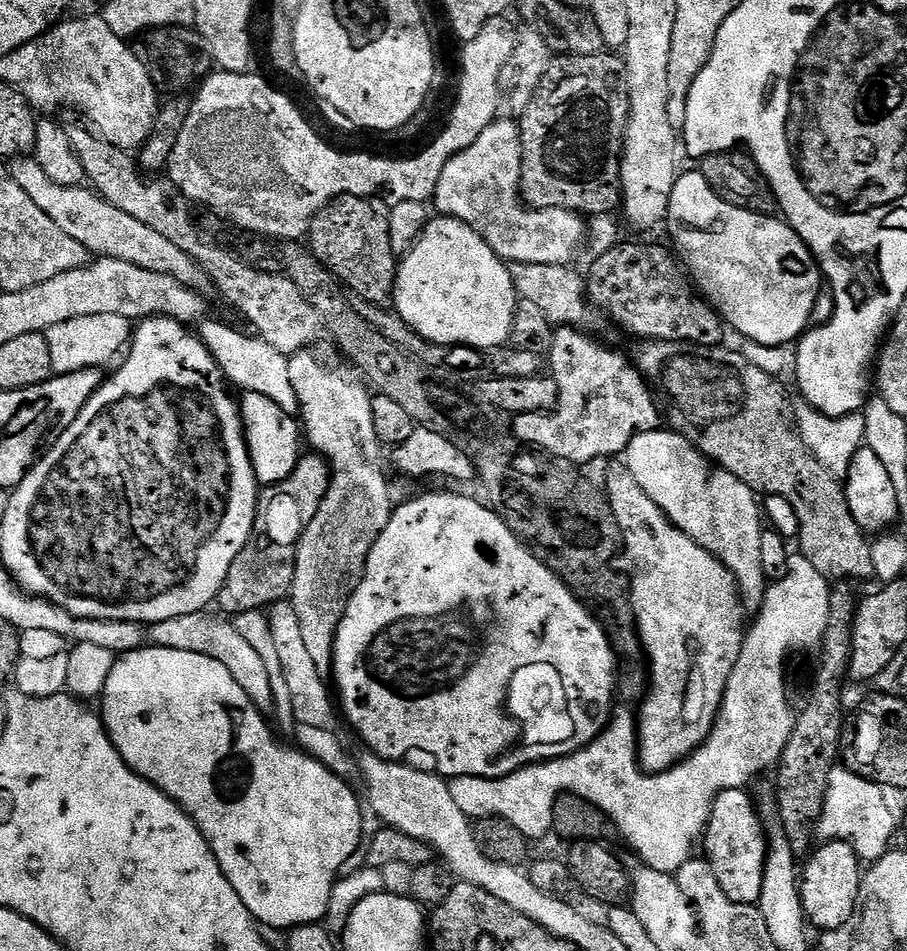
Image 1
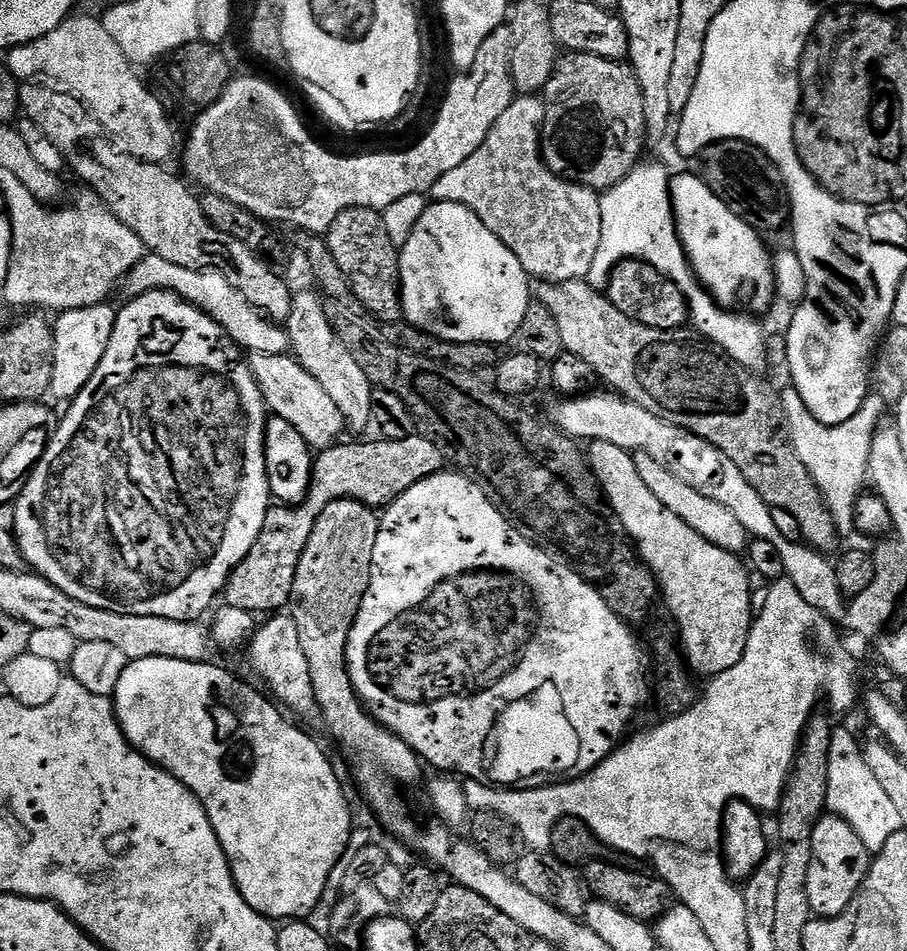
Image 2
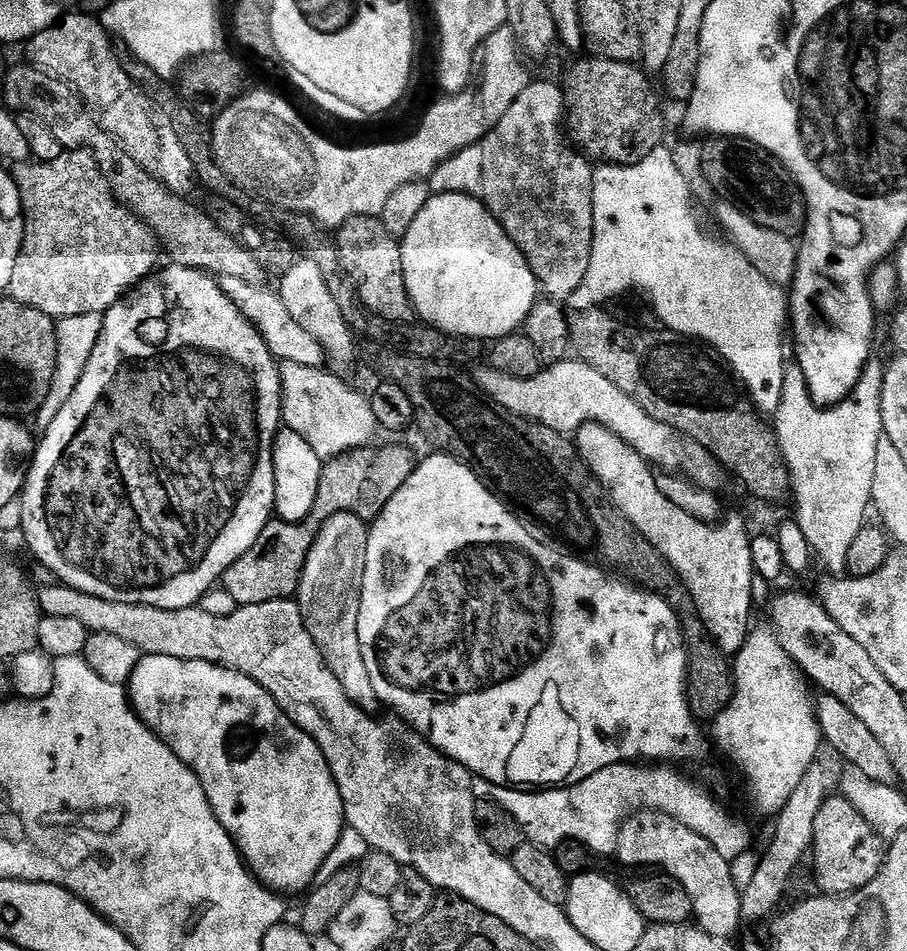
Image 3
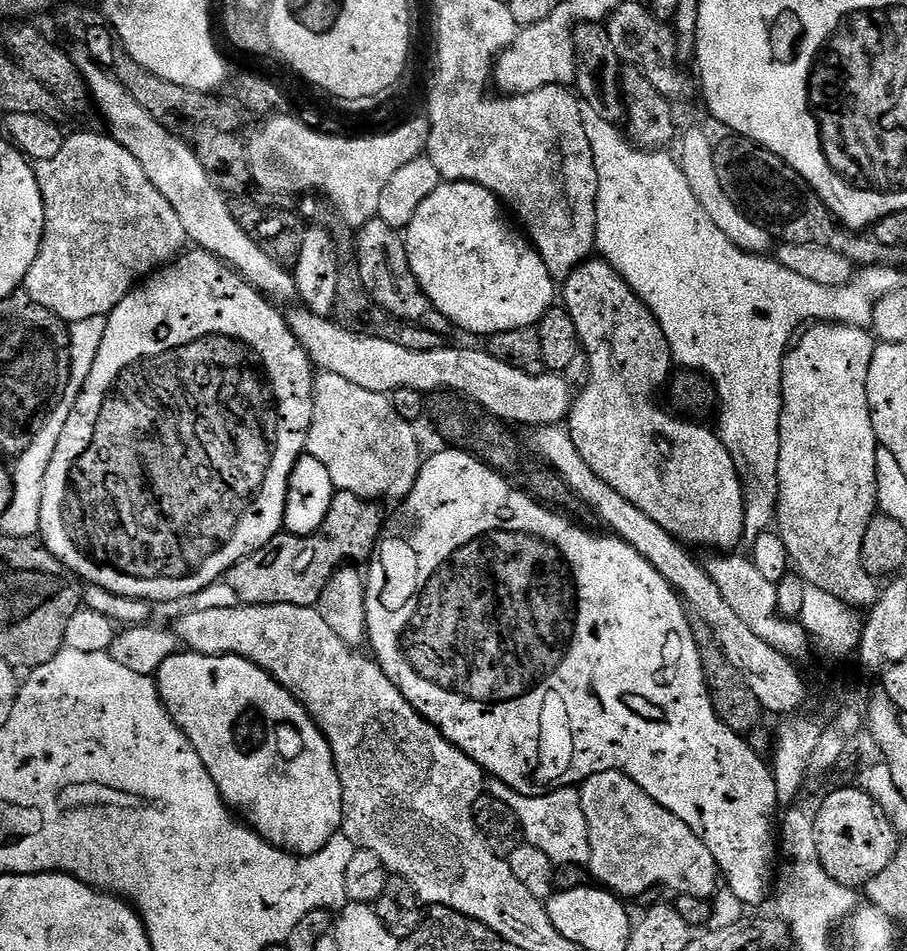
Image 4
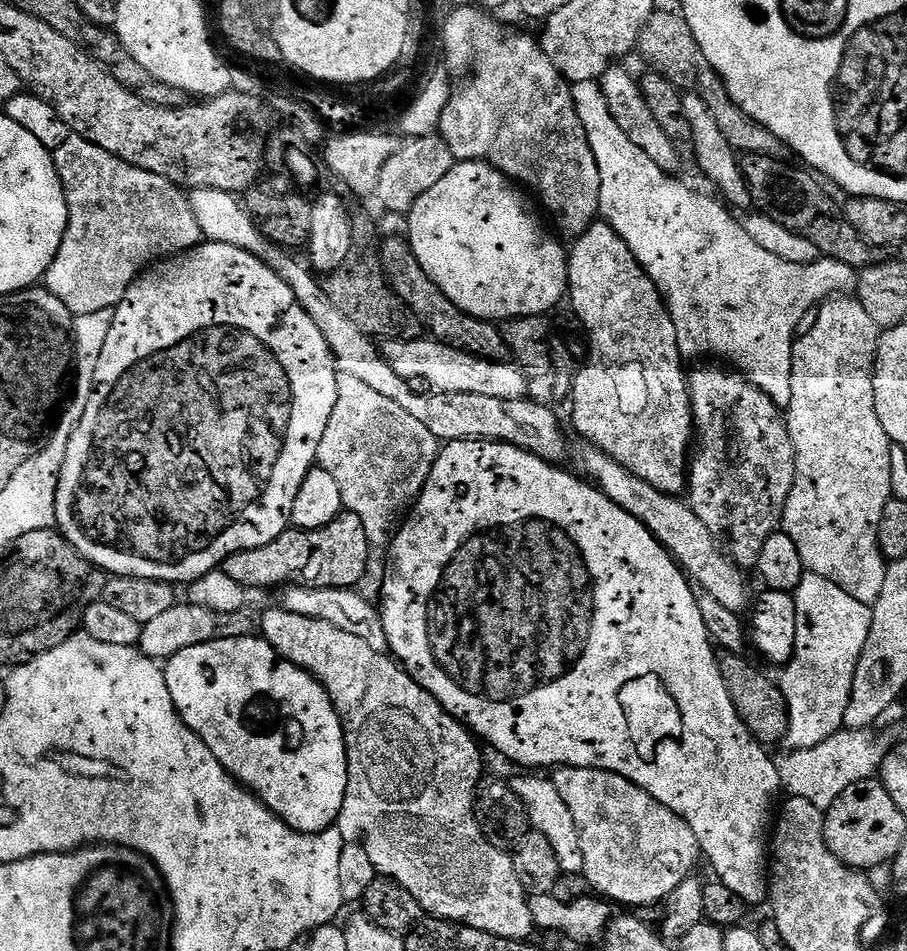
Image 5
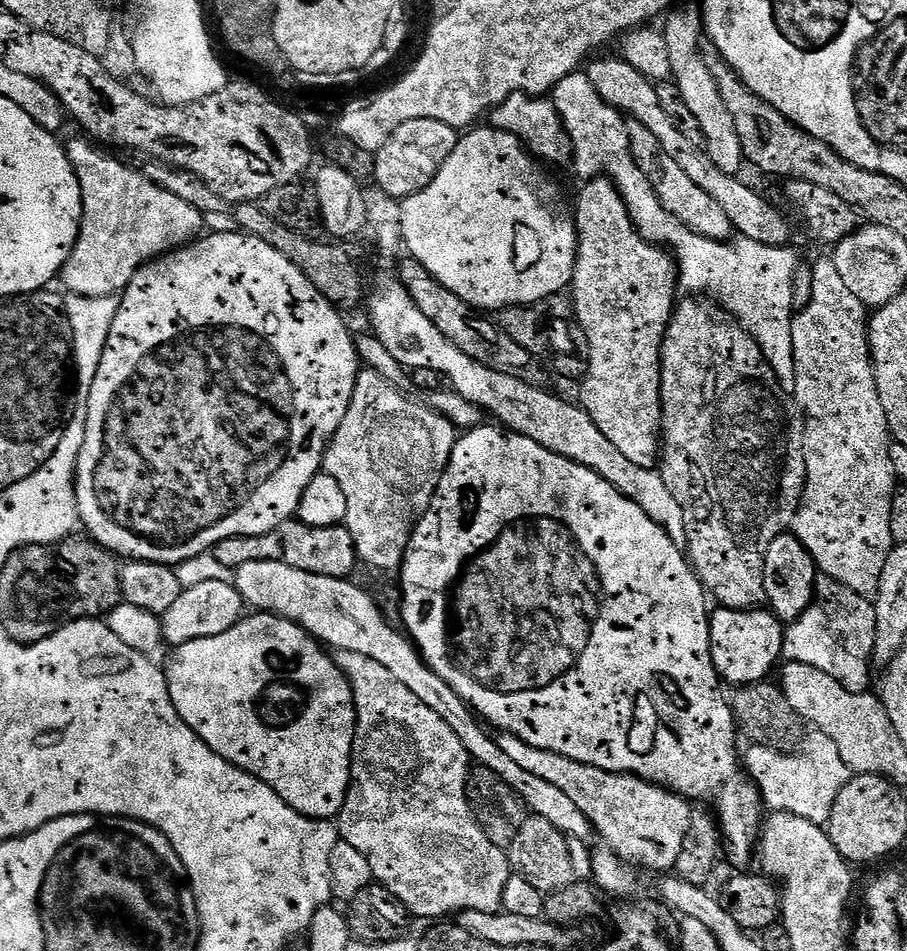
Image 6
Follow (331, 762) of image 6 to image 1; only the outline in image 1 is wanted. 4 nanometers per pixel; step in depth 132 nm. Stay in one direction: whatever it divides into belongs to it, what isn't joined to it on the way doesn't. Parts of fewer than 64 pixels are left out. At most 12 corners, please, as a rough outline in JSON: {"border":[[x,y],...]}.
{"border":[[123,653],[104,731],[265,929],[327,917],[345,777],[206,654]]}

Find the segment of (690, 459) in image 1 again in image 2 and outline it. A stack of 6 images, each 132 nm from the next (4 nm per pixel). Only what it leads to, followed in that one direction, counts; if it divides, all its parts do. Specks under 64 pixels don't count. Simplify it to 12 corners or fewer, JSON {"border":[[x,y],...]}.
{"border":[[634,459],[642,482],[706,542],[740,554],[750,543],[742,522],[658,466]]}

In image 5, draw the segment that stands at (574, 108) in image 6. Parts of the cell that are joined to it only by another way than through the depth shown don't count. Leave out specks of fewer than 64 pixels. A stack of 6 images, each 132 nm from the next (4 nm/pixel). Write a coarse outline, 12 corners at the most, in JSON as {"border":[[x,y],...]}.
{"border":[[571,85],[600,216],[660,291],[681,356],[780,409],[808,311],[856,287],[762,250]]}

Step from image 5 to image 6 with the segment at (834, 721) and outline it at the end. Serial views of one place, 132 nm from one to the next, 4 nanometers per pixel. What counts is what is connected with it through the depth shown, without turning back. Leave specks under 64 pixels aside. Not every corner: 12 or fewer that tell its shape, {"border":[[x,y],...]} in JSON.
{"border":[[819,575],[783,659],[869,689],[876,606]]}

